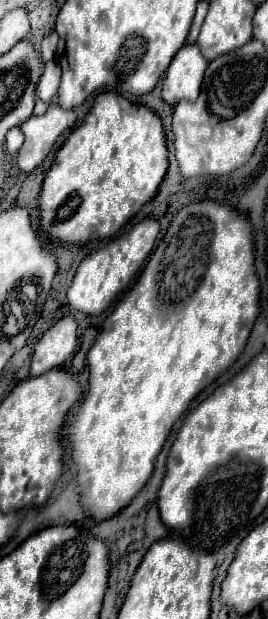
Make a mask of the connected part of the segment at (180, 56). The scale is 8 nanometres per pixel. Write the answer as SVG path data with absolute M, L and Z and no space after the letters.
M184 45L172 59L164 83L162 83L162 99L168 105L176 105L178 101L196 101L202 85L202 77L208 61L202 57L198 45Z

